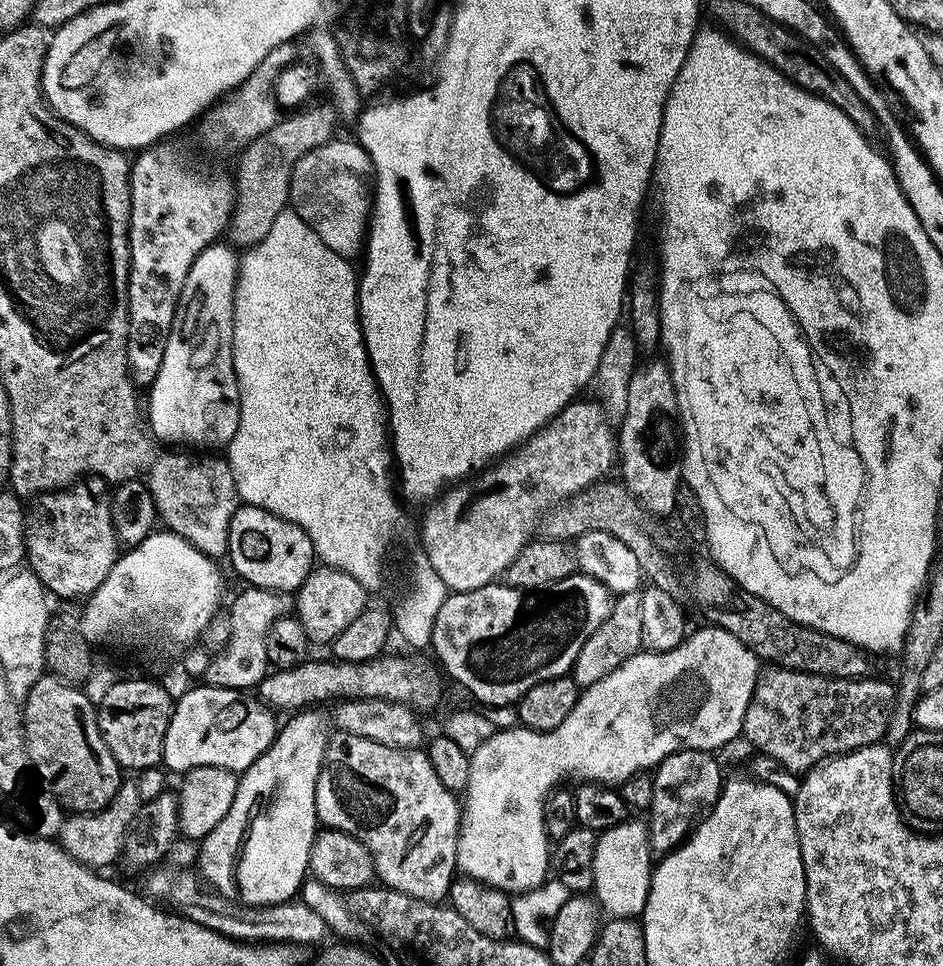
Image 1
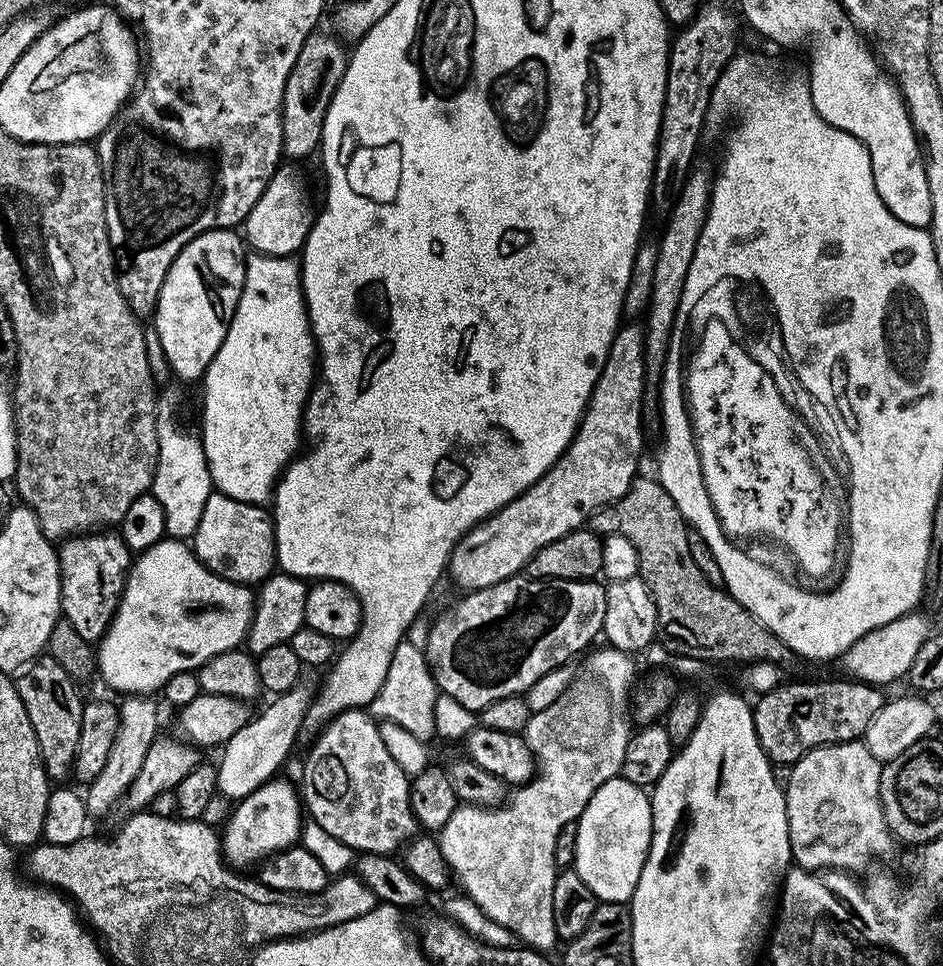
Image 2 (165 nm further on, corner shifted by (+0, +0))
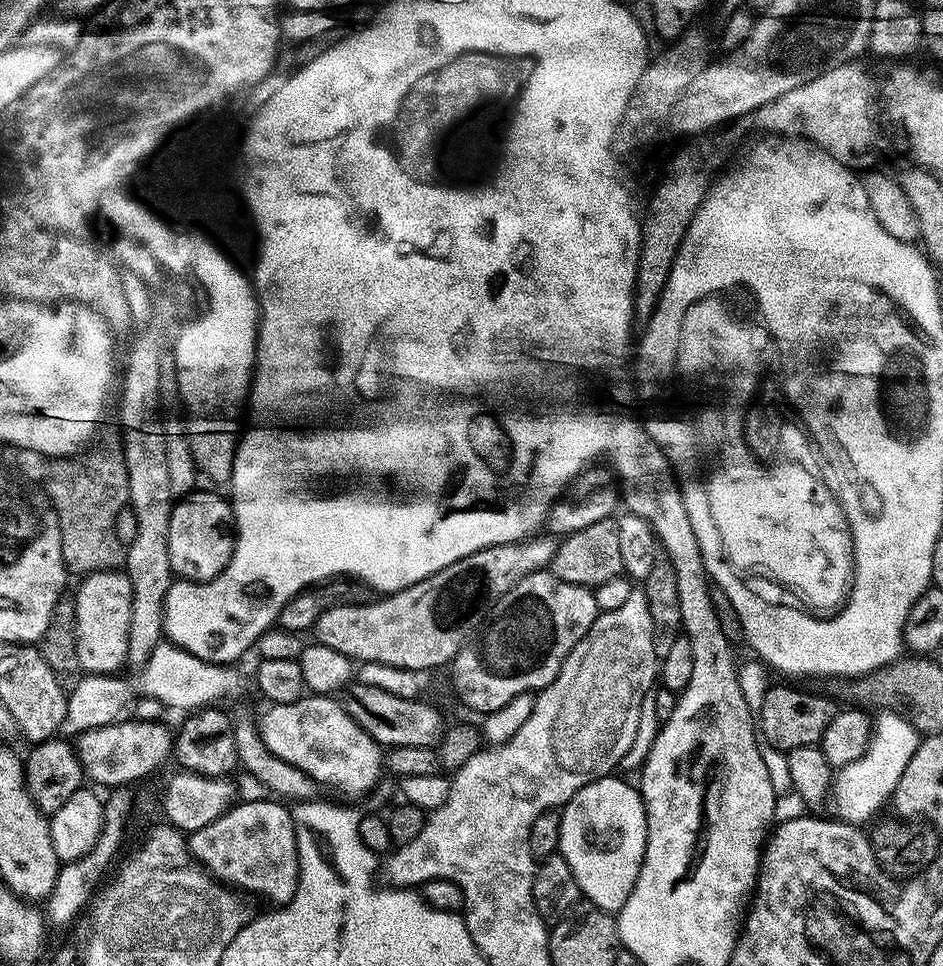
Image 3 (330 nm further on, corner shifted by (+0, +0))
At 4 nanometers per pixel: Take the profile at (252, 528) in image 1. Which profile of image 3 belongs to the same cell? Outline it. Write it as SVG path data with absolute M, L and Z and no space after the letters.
M192 490L177 499L169 514L169 562L177 577L193 582L213 580L232 557L234 543L230 531L230 504L216 492Z

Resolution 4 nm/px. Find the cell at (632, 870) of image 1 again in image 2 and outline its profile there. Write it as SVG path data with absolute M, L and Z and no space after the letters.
M617 778L607 780L590 798L586 810L576 821L576 873L590 886L597 901L610 904L628 904L634 890L638 886L638 878L642 878L642 866L648 857L652 841L652 801L649 793L638 785Z

